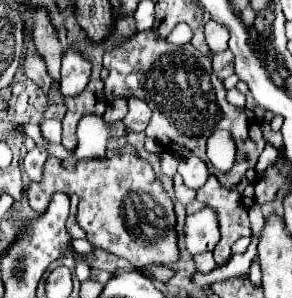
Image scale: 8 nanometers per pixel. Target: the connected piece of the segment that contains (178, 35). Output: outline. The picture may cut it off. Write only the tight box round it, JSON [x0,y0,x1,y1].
[168,24,192,44]

